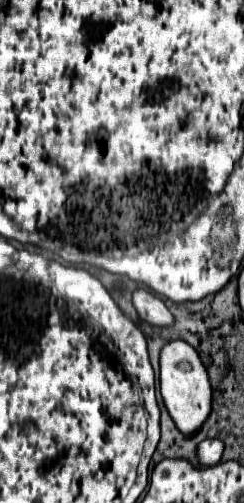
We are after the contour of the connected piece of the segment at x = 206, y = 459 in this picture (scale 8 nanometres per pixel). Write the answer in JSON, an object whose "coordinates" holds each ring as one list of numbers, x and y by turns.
{"coordinates":[[205,439,199,443,197,447,197,453,199,453,199,459,203,465,217,465,223,457,223,449,225,449,225,443,221,439]]}

